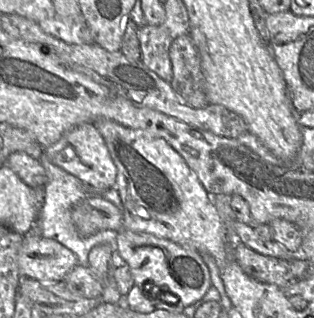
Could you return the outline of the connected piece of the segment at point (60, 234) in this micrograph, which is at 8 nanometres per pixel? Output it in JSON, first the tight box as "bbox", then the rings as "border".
{"bbox":[38,152,122,266],"border":[[[45,152],[42,153],[39,161],[43,165],[46,175],[47,184],[45,185],[45,196],[43,206],[38,216],[38,232],[44,237],[54,239],[69,249],[78,259],[78,263],[82,266],[88,266],[88,254],[90,250],[99,244],[114,245],[117,231],[104,230],[87,238],[81,237],[75,229],[71,219],[71,209],[79,201],[85,199],[89,195],[102,194],[108,201],[112,202],[119,210],[122,211],[122,203],[118,190],[113,187],[102,193],[93,192],[86,187],[79,179],[68,174],[63,169],[54,165],[47,157]]]}

